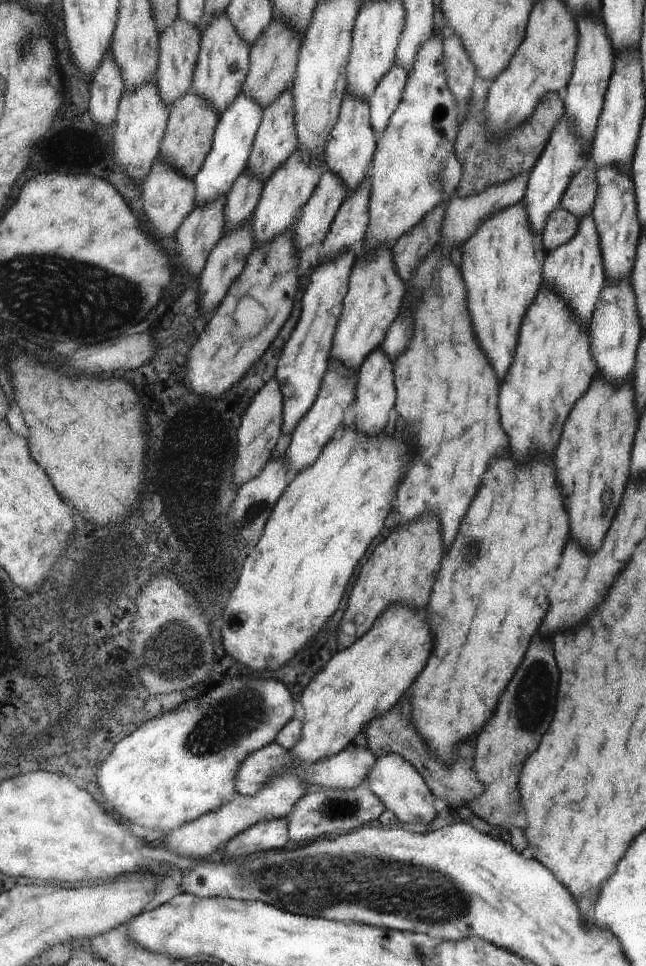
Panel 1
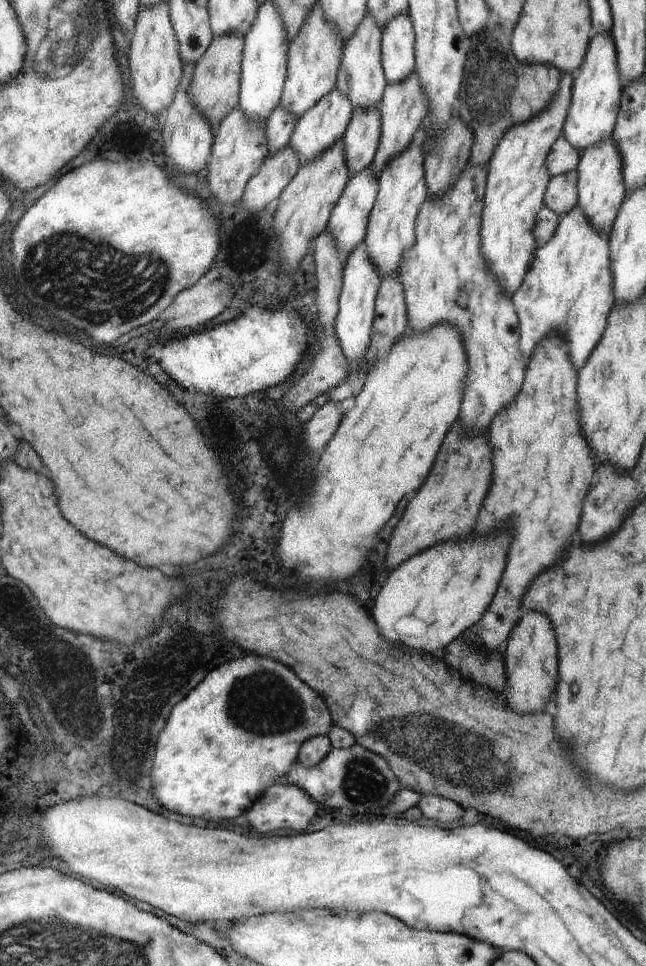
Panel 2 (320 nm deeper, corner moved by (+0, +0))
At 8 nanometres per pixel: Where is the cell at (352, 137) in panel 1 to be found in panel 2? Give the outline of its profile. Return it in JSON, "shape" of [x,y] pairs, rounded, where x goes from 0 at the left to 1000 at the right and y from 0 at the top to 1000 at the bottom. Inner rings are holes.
{"shape":[[[567,14],[545,37],[533,43],[533,60],[528,61],[528,72],[522,78],[520,89],[540,99],[548,108],[548,114],[554,111],[580,111],[588,108],[594,92],[602,86],[591,66],[591,35],[594,33],[584,21],[576,16]]]}

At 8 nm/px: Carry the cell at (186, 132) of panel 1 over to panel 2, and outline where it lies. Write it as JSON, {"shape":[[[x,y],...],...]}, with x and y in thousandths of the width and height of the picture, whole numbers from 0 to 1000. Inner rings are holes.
{"shape":[[[359,32],[330,40],[328,46],[305,62],[293,98],[305,111],[320,120],[331,135],[342,124],[372,107],[373,69],[378,62],[376,35]]]}

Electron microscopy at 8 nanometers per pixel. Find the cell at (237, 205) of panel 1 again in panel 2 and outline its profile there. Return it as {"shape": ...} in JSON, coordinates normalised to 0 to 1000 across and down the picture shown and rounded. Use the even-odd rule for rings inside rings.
{"shape":[[[430,108],[410,126],[410,136],[416,145],[418,158],[429,157],[447,149],[450,139],[460,127],[460,120]]]}

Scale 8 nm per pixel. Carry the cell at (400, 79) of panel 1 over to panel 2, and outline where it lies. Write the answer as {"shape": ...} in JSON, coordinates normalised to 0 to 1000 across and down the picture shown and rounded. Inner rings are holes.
{"shape":[[[633,13],[615,14],[593,27],[590,58],[602,86],[619,85],[644,66],[644,37]]]}

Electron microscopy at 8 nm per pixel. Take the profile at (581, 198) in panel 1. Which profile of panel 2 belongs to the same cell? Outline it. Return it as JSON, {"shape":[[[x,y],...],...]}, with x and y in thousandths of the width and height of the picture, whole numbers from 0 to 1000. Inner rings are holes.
{"shape":[[[893,177],[854,182],[844,199],[842,213],[856,216],[865,225],[885,218],[896,206],[893,190]]]}

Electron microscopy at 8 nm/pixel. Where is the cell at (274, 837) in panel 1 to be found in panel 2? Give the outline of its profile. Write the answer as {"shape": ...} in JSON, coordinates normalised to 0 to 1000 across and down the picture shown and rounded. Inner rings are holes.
{"shape":[[[430,808],[412,818],[409,824],[399,830],[390,832],[381,841],[381,849],[384,849],[384,855],[389,858],[395,857],[398,861],[406,861],[406,863],[427,861],[429,858],[440,859],[440,857],[461,861],[461,859],[477,857],[489,839],[500,837],[485,827],[485,824],[481,825],[471,817],[452,811]]]}

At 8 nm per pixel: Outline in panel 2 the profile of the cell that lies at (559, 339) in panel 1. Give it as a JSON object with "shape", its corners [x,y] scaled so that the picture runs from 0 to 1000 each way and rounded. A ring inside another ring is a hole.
{"shape":[[[893,212],[887,215],[885,218],[879,218],[875,223],[870,223],[867,225],[867,231],[864,231],[861,242],[858,242],[856,246],[851,247],[848,252],[842,253],[842,255],[831,257],[833,261],[827,260],[827,267],[825,267],[827,277],[824,276],[819,277],[820,286],[814,286],[814,294],[807,294],[808,298],[802,297],[799,302],[791,304],[793,310],[794,310],[794,315],[800,322],[800,327],[808,327],[808,364],[814,364],[814,371],[817,371],[817,375],[819,375],[819,369],[825,367],[825,364],[831,362],[833,358],[836,358],[837,356],[837,352],[844,351],[851,345],[854,345],[856,347],[864,347],[865,349],[870,349],[881,356],[881,369],[887,377],[889,375],[892,375],[889,379],[895,386],[898,386],[901,378],[910,375],[912,369],[918,366],[920,359],[923,359],[924,356],[929,354],[930,348],[935,346],[937,340],[941,337],[941,329],[943,329],[944,322],[947,322],[950,317],[954,317],[952,300],[950,300],[950,286],[949,286],[949,282],[946,281],[946,267],[944,267],[946,259],[943,257],[943,253],[944,253],[944,240],[937,239],[935,237],[924,237],[923,235],[918,235],[918,232],[912,229],[912,226],[906,223],[902,215],[898,212]]]}

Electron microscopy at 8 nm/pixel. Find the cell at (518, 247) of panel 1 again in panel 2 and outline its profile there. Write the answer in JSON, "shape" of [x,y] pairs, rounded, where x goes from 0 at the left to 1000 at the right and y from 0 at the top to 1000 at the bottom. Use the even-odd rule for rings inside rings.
{"shape":[[[893,73],[870,80],[870,91],[858,98],[858,108],[845,116],[833,117],[782,137],[777,145],[762,154],[751,198],[749,232],[745,242],[752,248],[752,269],[771,282],[771,290],[791,306],[807,296],[811,285],[822,276],[831,252],[825,245],[825,232],[842,213],[844,199],[854,184],[847,173],[853,153],[873,137],[879,124]]]}

